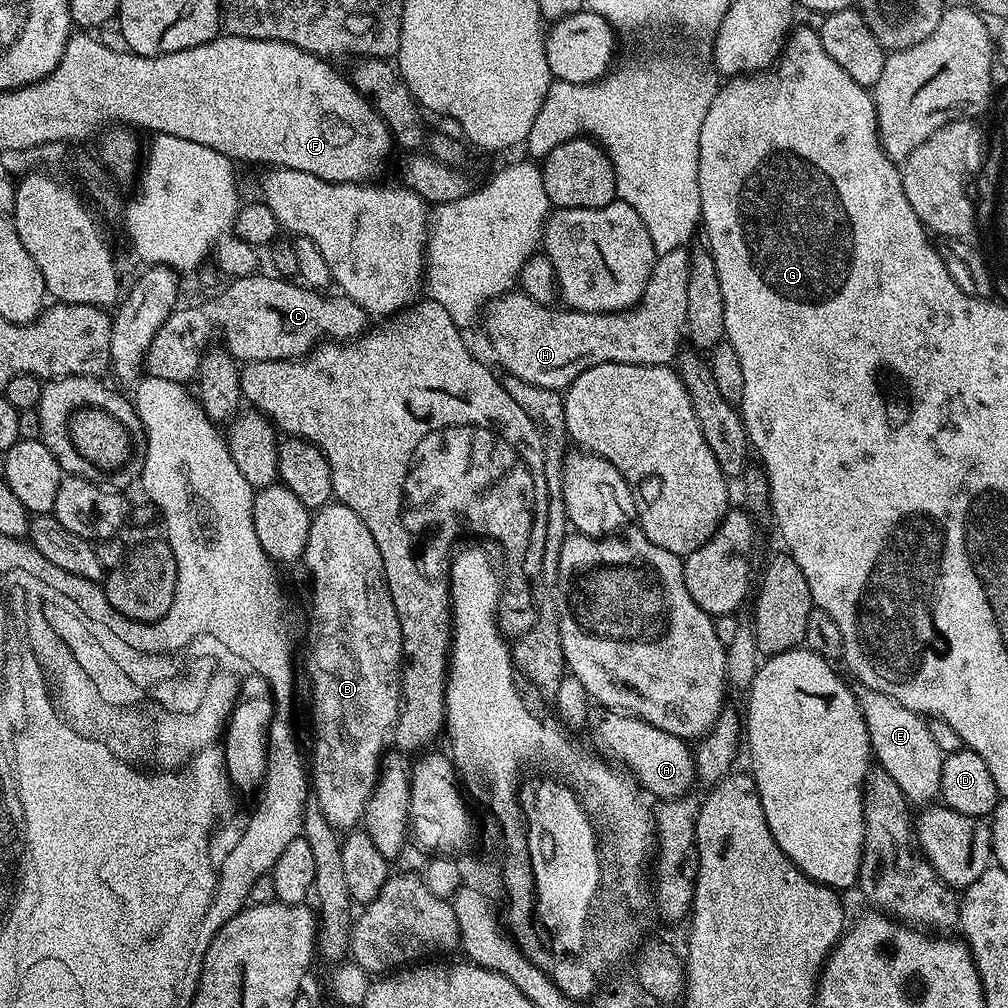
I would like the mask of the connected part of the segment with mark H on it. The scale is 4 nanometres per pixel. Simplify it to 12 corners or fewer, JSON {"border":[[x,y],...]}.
{"border":[[687,247],[656,257],[622,312],[523,290],[482,321],[507,375],[566,390],[590,366],[671,365],[686,336]]}

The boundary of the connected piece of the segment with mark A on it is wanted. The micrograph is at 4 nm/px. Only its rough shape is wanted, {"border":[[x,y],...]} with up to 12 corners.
{"border":[[628,713],[604,714],[599,755],[649,797],[697,783],[689,741]]}

